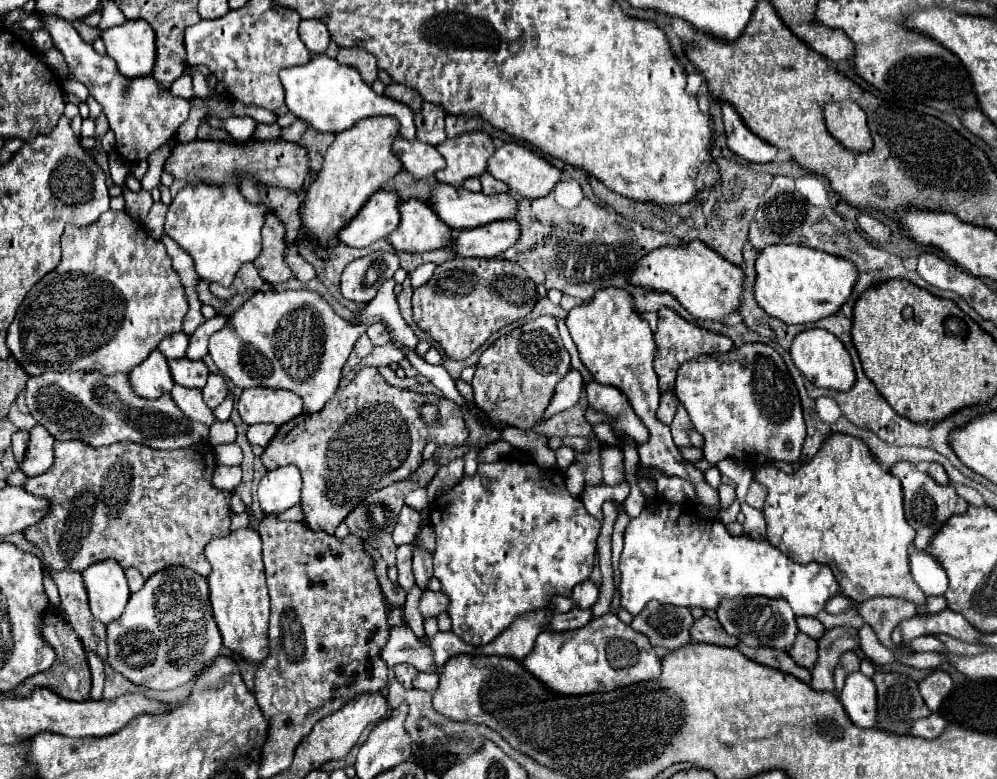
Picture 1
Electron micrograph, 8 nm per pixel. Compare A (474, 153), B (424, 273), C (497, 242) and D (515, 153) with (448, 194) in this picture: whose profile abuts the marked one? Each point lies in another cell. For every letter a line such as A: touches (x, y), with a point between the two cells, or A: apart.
A: touches (450, 184)
B: apart
C: touches (486, 223)
D: touches (513, 195)

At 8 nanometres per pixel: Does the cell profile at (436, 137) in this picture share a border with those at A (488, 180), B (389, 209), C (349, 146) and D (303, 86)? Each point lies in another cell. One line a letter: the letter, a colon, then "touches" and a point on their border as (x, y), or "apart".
A: apart
B: apart
C: apart
D: touches (414, 126)

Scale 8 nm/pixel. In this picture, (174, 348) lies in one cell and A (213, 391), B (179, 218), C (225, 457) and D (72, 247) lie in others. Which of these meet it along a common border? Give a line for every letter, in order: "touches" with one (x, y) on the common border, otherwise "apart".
A: apart
B: apart
C: apart
D: touches (167, 336)

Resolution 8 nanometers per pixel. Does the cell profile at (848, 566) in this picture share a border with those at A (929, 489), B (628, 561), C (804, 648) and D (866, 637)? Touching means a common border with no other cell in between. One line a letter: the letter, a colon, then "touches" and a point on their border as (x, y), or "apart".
A: touches (903, 507)
B: touches (806, 563)
C: apart
D: apart

